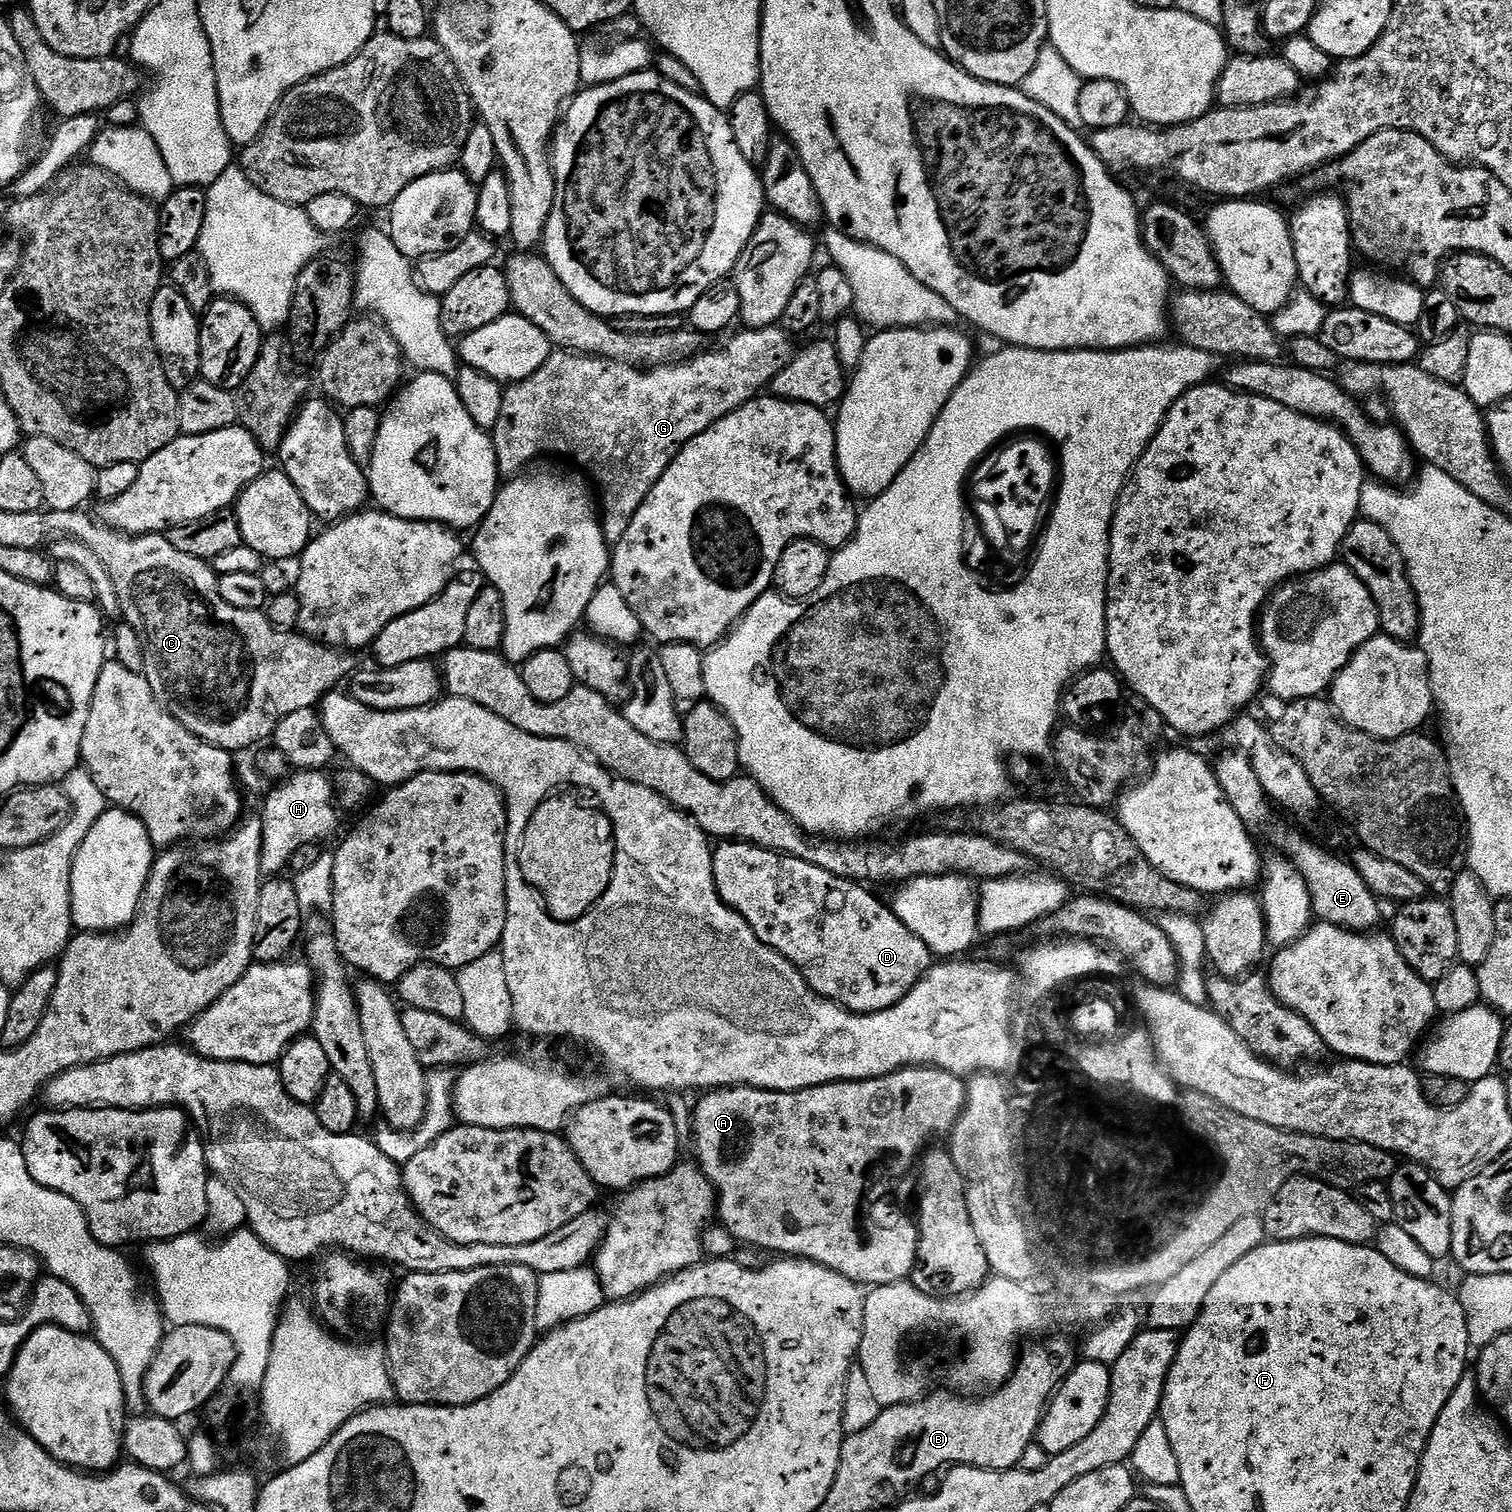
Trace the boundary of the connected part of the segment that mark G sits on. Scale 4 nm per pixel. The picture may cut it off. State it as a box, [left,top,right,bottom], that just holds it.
[490,326,794,546]

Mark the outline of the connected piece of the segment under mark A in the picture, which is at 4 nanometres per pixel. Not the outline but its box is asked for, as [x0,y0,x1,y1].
[692,1066,966,1286]

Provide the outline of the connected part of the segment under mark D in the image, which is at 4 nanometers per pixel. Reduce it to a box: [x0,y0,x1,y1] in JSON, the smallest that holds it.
[712,840,934,1012]

